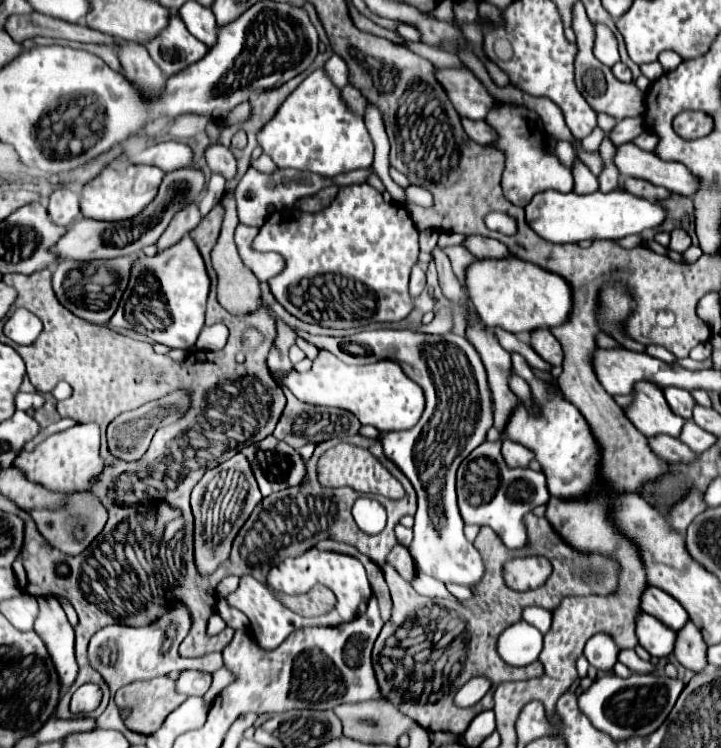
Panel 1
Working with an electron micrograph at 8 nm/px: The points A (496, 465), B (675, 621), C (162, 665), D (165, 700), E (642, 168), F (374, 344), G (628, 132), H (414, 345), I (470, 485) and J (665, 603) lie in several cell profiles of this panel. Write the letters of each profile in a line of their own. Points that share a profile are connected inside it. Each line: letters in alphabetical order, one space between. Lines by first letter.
A I
B J
C
D
E
F H
G

